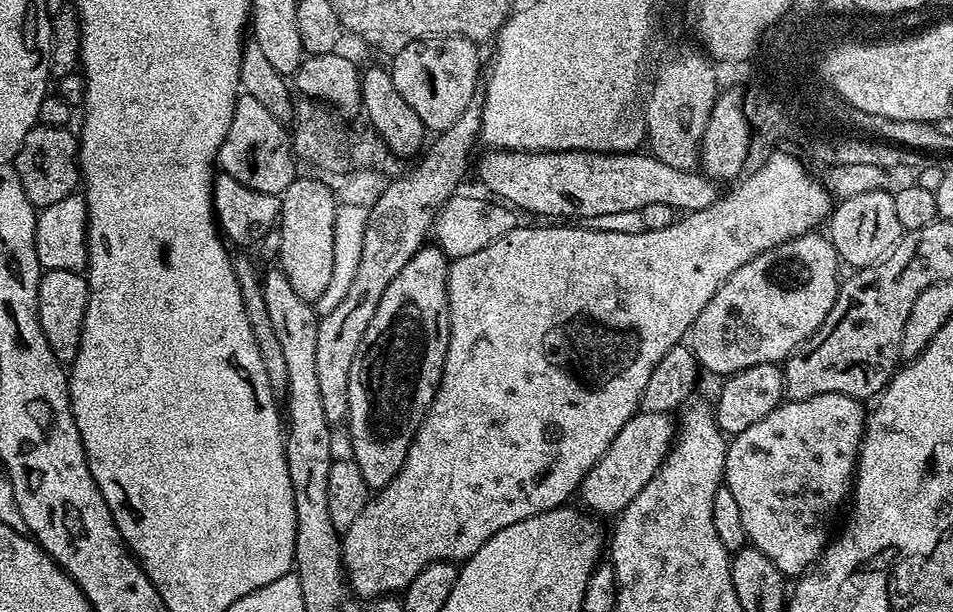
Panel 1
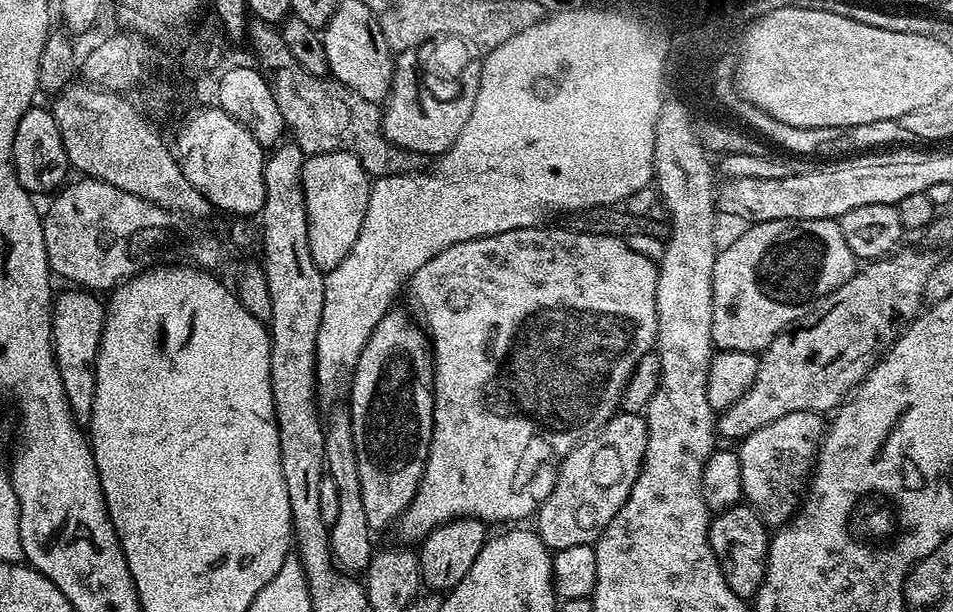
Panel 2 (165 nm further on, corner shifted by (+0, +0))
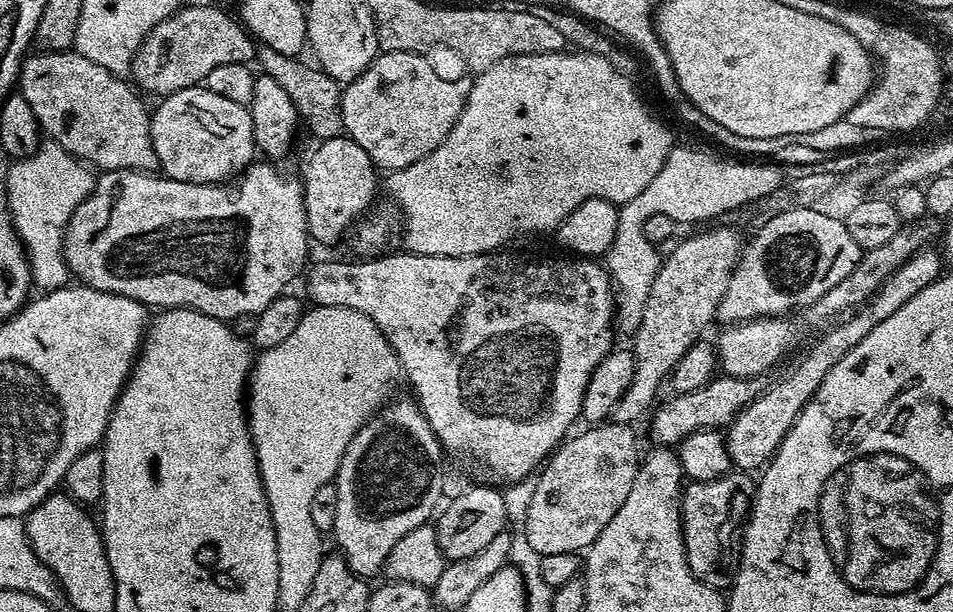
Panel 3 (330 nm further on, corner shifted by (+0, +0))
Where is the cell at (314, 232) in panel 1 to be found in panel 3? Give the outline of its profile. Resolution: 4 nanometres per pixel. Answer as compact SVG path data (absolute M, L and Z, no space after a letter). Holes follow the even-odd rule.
M347 134L320 140L316 145L304 164L302 175L308 235L315 243L317 240L320 244L332 244L369 211L367 208L376 196L378 169L370 154L366 154L366 150L362 150L362 146Z

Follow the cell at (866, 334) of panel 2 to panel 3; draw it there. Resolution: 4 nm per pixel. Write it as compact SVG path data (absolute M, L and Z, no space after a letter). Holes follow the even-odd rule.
M720 374L698 390L673 395L672 400L666 401L664 405L661 403L651 413L652 436L656 439L655 443L660 446L676 446L684 437L697 432L700 428L727 429L735 416L761 391L760 383L761 381L756 378Z

